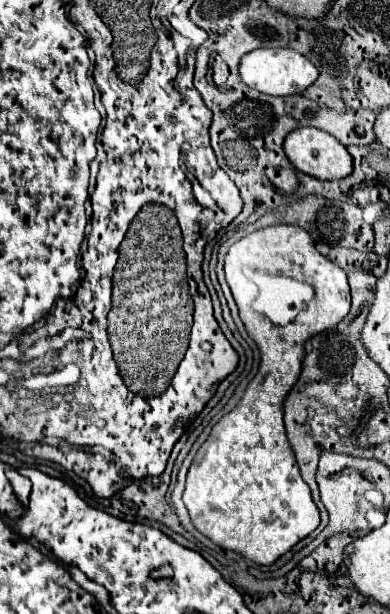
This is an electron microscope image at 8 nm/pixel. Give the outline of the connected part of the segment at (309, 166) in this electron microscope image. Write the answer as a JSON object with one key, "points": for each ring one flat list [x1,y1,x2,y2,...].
{"points":[[314,127,294,129,284,141,284,153,288,161,294,165,294,169,316,179,344,179,352,173,352,157,348,149,326,131,320,131]]}

